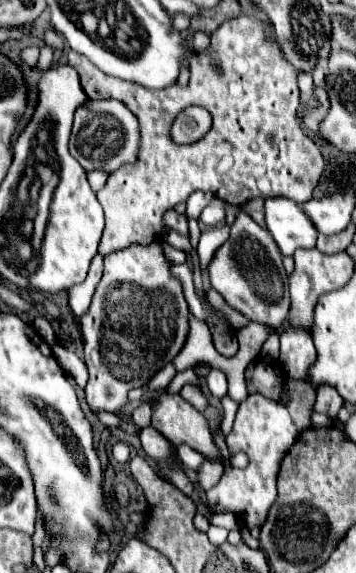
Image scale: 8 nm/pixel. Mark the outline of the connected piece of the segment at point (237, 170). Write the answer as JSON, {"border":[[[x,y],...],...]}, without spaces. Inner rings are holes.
{"border":[[[240,17],[223,23],[211,36],[211,47],[207,53],[193,55],[189,63],[189,85],[181,87],[177,83],[153,91],[147,87],[137,87],[135,83],[125,83],[117,77],[105,75],[99,67],[95,67],[85,55],[69,51],[69,65],[77,69],[81,77],[81,85],[89,99],[117,99],[137,115],[141,127],[141,151],[137,153],[137,163],[125,163],[109,175],[109,183],[97,193],[97,199],[105,211],[105,231],[101,237],[99,253],[109,255],[113,251],[131,247],[131,245],[149,245],[159,241],[165,231],[163,215],[167,209],[173,209],[177,203],[187,201],[193,191],[213,193],[223,201],[223,193],[229,197],[229,205],[243,205],[249,199],[261,197],[269,199],[282,194],[295,203],[305,203],[313,197],[313,189],[319,183],[323,173],[323,157],[319,147],[301,131],[297,125],[297,105],[299,105],[299,87],[297,87],[297,71],[289,67],[283,59],[281,51],[277,51],[277,41],[273,41],[269,25],[257,17]],[[199,105],[211,113],[213,125],[207,135],[191,145],[175,145],[169,137],[169,129],[173,119],[185,107]]]}

